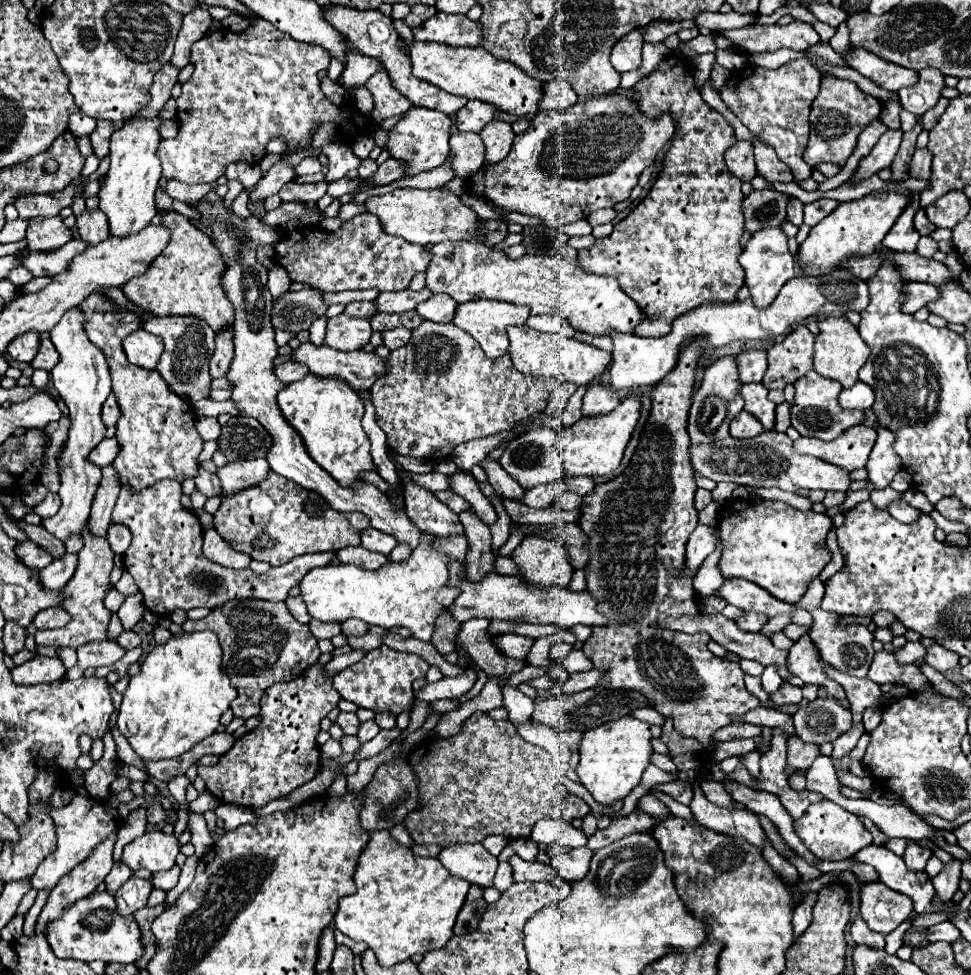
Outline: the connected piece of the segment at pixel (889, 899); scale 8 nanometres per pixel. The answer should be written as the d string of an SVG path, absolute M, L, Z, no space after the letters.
M884 883L862 885L860 899L860 917L880 935L892 933L912 913L912 901L900 897L900 893L892 893Z

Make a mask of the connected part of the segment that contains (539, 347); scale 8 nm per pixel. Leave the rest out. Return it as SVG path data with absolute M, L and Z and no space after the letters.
M528 325L508 327L508 337L510 337L508 353L510 353L512 365L520 373L550 375L550 377L556 377L558 381L588 385L594 377L602 375L612 361L612 355L608 351L602 351L588 343L580 343L576 339L566 339L566 337L552 335L552 333L540 333L536 329L530 329Z

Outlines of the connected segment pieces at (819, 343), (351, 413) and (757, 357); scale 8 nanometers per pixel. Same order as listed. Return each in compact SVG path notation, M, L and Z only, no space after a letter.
M828 317L822 319L820 323L820 333L816 335L816 353L814 353L814 371L840 381L844 389L852 387L858 381L858 371L860 367L868 361L870 349L864 345L858 329L846 319L846 317Z
M308 377L286 385L278 395L278 405L288 423L302 435L310 457L322 465L342 487L356 489L362 471L376 471L370 455L370 441L362 429L364 403L358 393L334 377Z
M754 349L754 351L744 351L738 355L740 359L740 379L742 383L760 383L766 367L768 367L768 359L766 359L766 351L762 349Z

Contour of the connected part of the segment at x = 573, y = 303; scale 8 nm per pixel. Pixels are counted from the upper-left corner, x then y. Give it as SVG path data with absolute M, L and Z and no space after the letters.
M458 241L458 243L436 243L432 247L432 261L426 269L426 287L434 294L446 293L458 303L466 303L472 299L498 299L528 305L532 315L560 315L568 319L568 323L582 333L590 335L612 335L616 333L634 333L636 325L646 319L646 313L620 289L618 281L612 277L600 277L594 273L586 273L580 267L566 263L560 255L524 255L520 259L508 259L504 251L494 251L478 241Z

